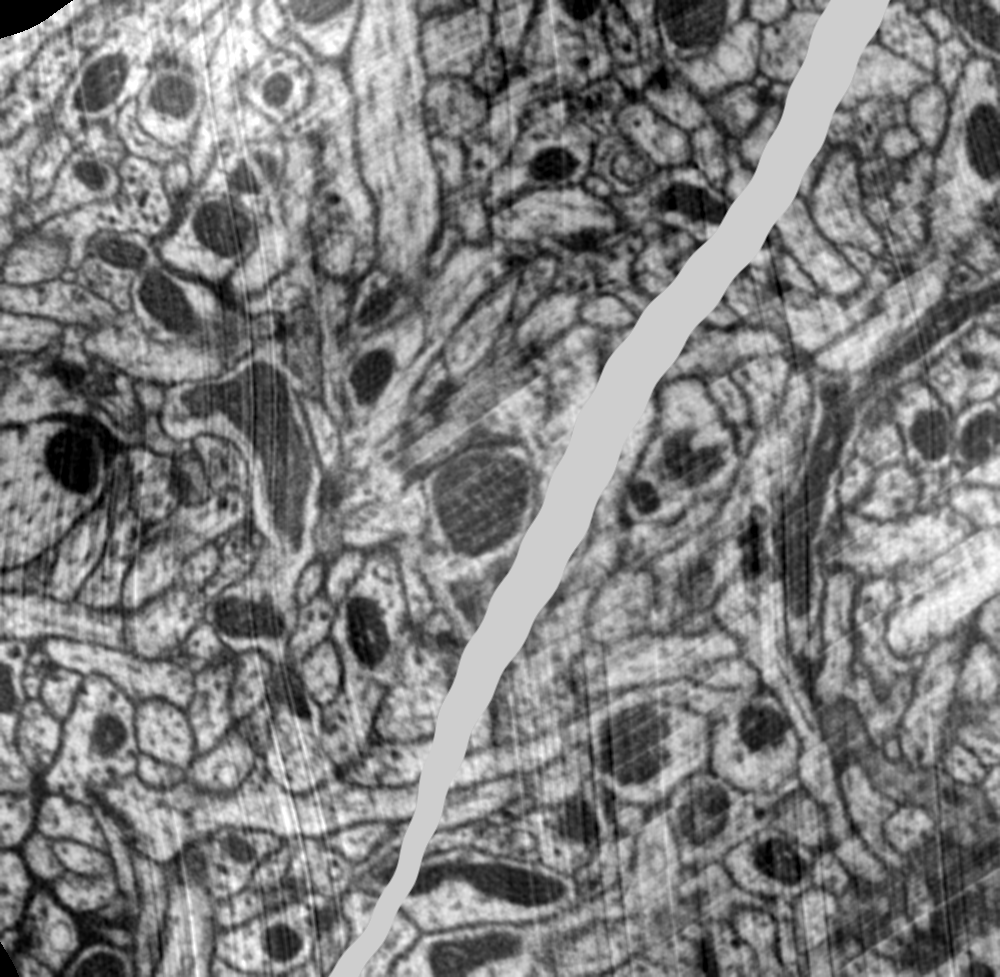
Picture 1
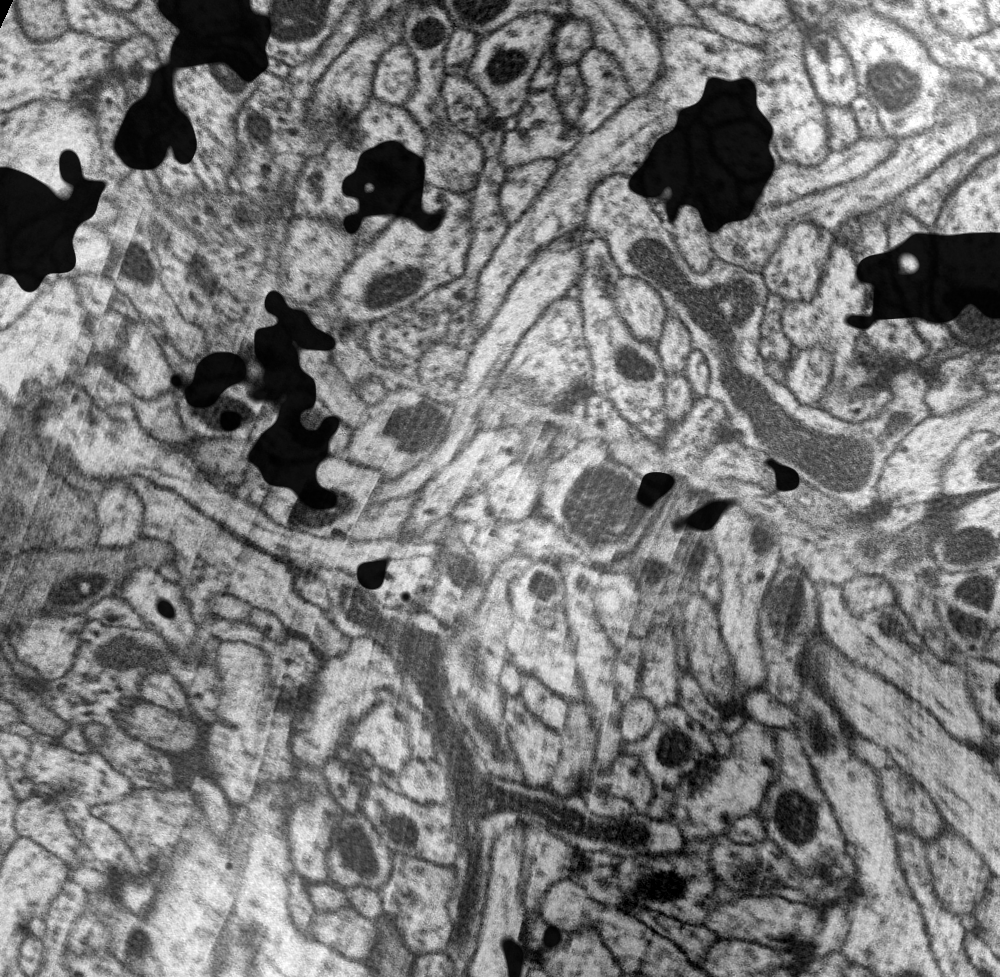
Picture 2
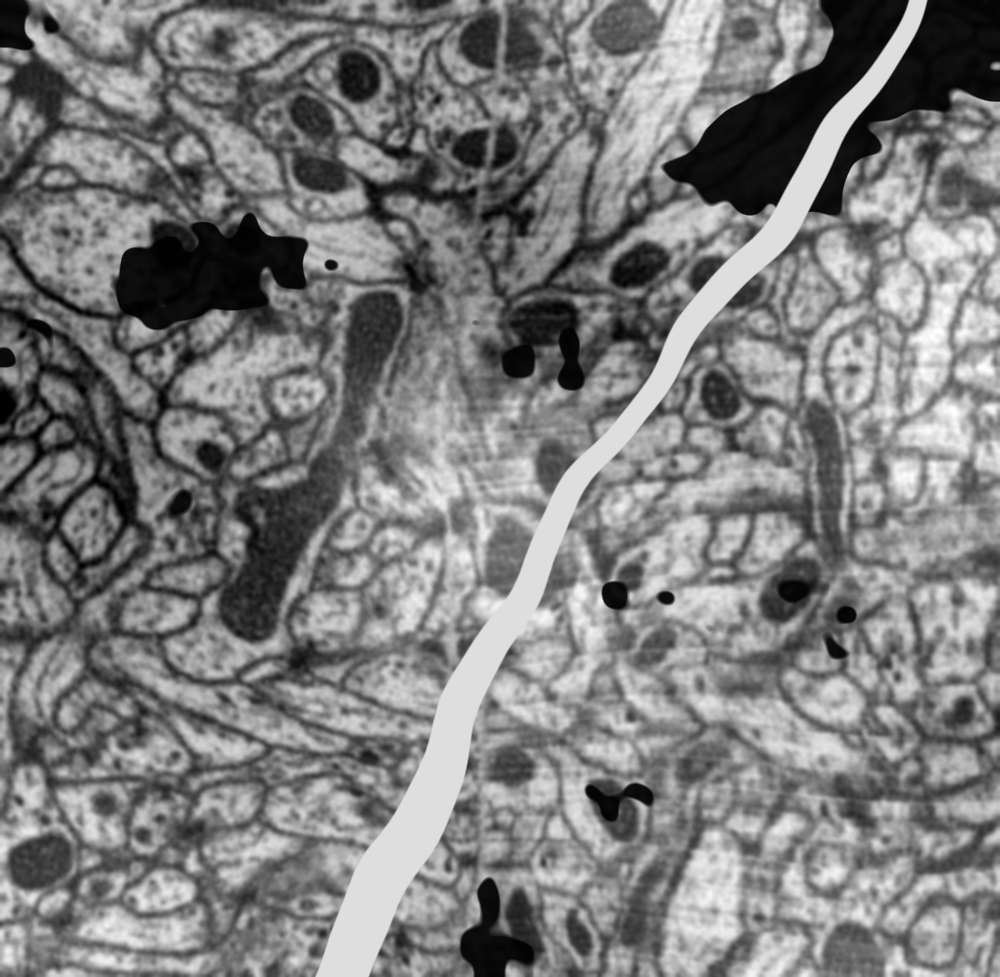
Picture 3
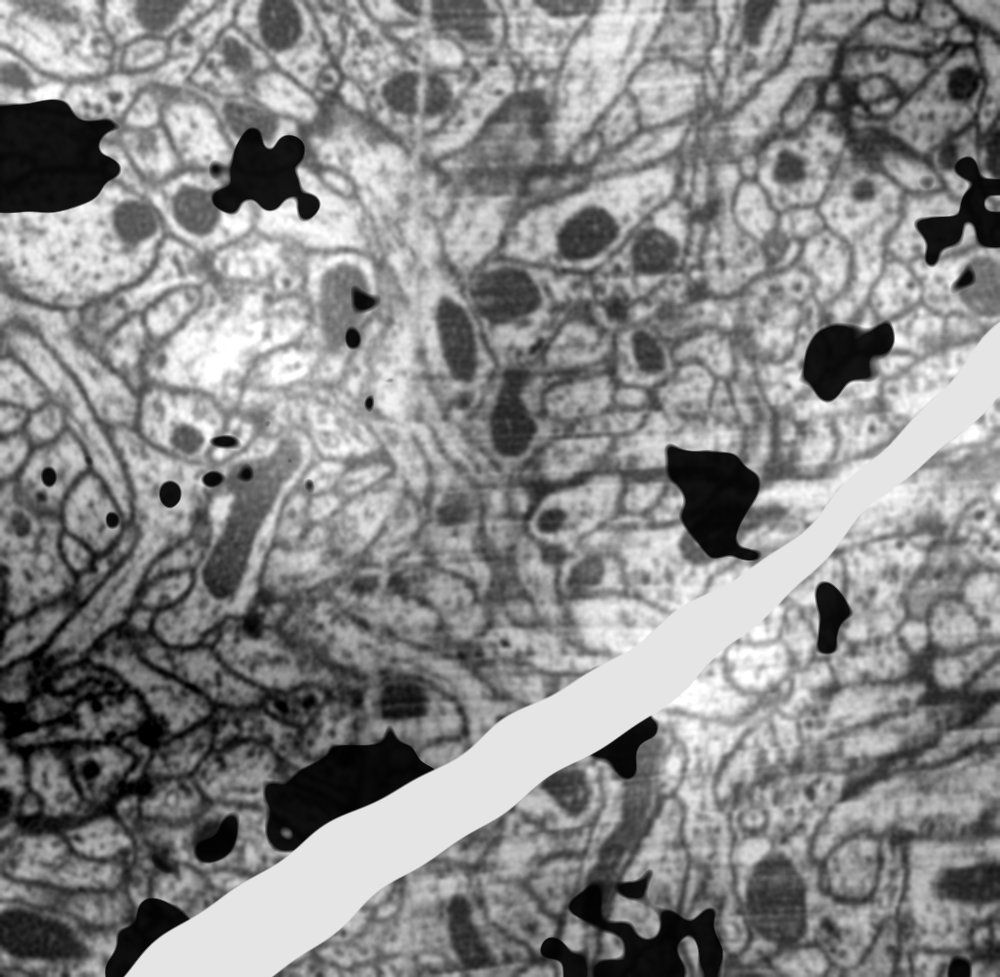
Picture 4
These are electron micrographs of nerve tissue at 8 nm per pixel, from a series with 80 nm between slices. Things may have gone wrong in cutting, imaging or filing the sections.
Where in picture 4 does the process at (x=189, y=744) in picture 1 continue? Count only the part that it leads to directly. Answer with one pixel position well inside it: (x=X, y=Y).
(x=88, y=513)

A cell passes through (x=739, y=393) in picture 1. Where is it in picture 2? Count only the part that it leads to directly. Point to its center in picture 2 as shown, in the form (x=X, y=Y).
(x=550, y=712)

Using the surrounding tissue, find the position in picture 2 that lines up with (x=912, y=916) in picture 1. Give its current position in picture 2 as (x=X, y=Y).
(x=62, y=436)

